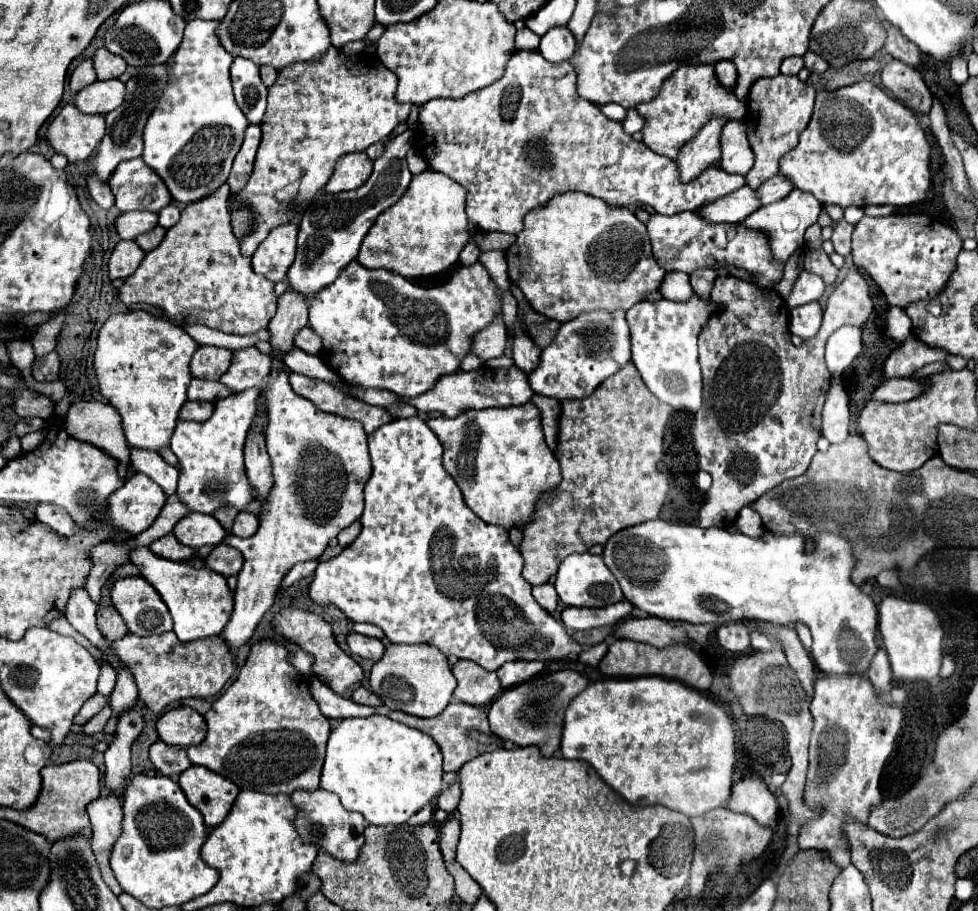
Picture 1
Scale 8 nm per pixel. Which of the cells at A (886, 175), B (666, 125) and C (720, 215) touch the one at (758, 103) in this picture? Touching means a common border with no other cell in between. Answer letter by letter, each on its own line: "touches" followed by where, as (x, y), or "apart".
A: touches (800, 133)
B: touches (745, 111)
C: touches (750, 187)

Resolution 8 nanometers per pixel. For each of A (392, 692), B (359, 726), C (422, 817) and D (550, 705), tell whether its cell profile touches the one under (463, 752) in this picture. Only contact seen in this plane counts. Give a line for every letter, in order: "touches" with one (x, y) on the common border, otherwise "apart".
A: touches (431, 716)
B: touches (422, 732)
C: apart
D: touches (492, 730)

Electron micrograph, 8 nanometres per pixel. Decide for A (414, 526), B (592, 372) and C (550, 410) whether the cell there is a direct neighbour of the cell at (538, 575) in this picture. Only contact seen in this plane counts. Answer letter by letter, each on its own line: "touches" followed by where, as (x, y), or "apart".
A: touches (522, 569)
B: touches (598, 385)
C: touches (557, 427)

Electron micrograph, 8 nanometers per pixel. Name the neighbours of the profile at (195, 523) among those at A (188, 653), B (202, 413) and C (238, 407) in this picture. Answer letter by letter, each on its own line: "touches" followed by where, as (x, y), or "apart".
A: apart
B: apart
C: touches (202, 513)

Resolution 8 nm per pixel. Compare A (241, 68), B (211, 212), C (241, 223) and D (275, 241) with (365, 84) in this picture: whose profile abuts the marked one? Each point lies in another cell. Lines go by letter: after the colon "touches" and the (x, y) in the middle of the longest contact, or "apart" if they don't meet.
A: touches (265, 106)
B: touches (241, 252)
C: touches (251, 218)
D: touches (270, 231)

